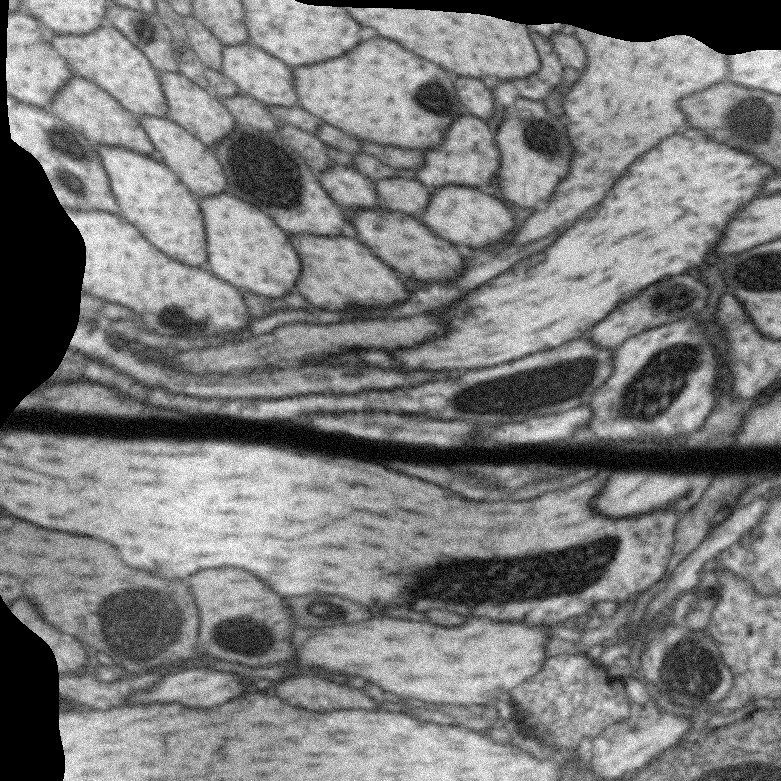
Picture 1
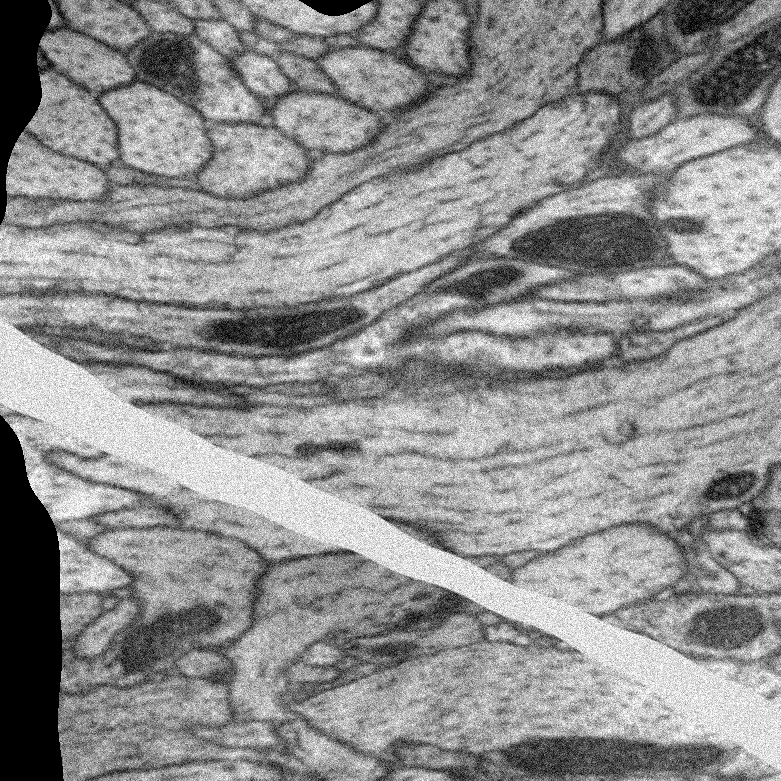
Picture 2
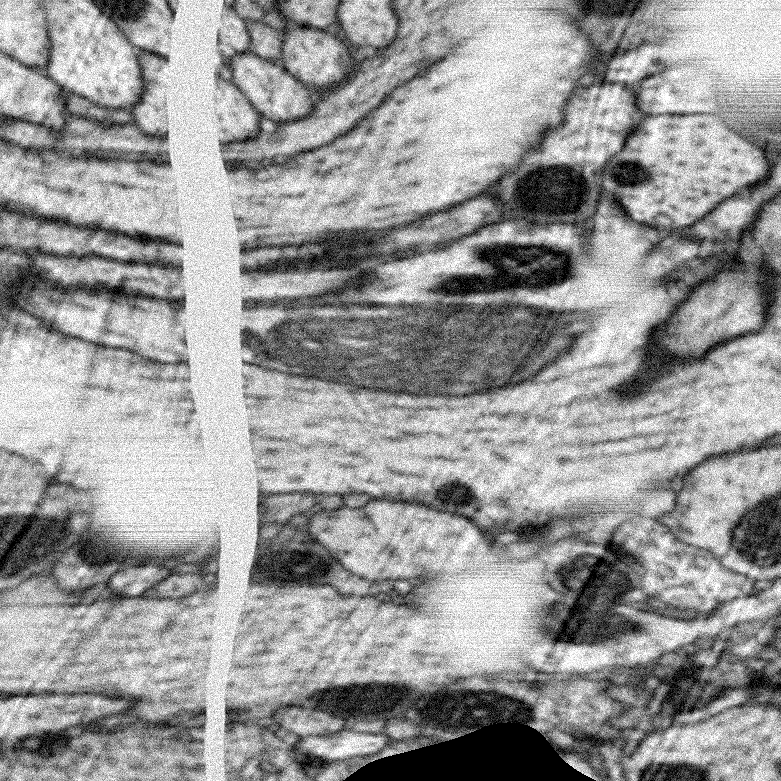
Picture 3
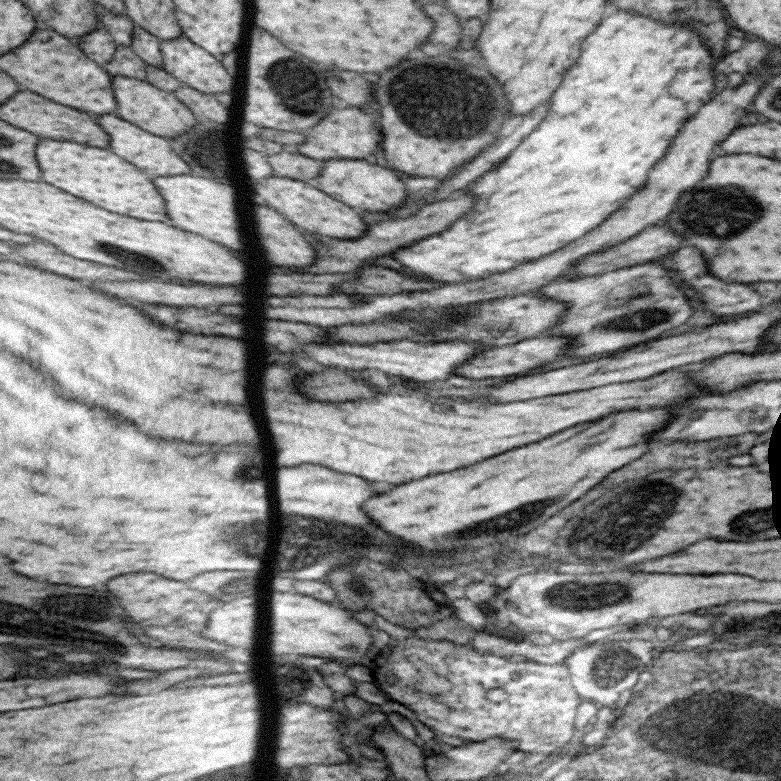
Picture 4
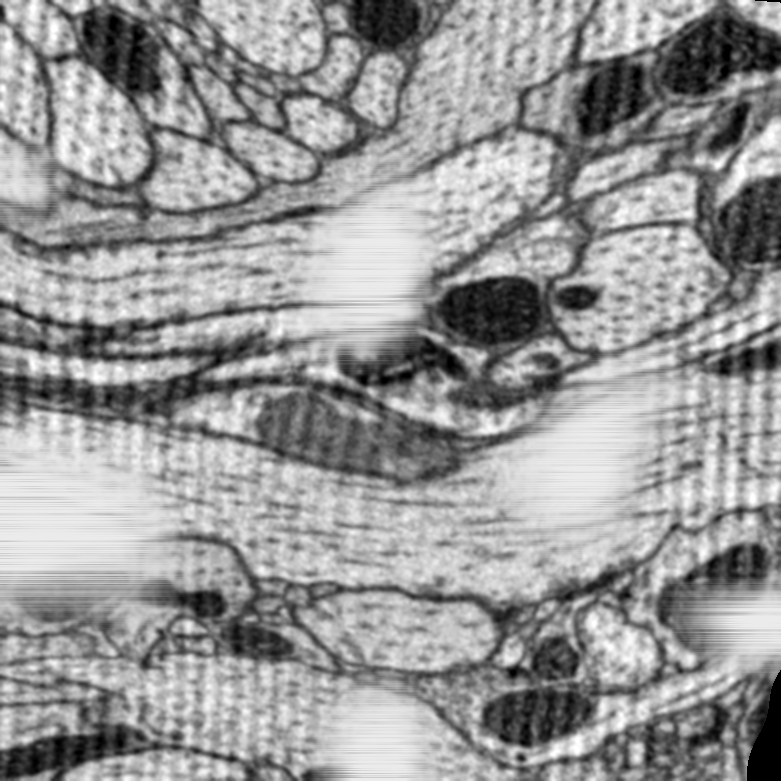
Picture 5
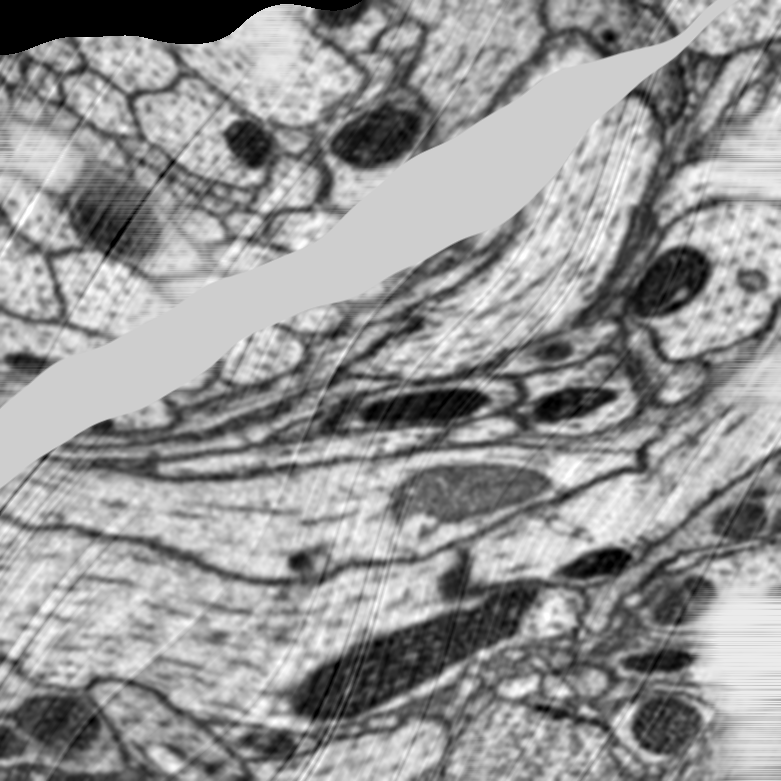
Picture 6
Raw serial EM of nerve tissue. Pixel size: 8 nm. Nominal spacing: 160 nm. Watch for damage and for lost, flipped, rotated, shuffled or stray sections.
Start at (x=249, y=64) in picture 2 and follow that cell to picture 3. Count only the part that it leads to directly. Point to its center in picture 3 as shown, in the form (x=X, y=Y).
(x=228, y=28)

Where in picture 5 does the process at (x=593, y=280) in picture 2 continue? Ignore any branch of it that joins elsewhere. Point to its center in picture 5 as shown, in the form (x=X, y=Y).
(x=546, y=356)

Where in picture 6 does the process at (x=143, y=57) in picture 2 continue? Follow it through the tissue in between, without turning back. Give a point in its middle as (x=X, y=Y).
(x=112, y=211)

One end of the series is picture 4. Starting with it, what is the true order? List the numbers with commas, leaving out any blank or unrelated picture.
4, 6, 1, 3, 5, 2

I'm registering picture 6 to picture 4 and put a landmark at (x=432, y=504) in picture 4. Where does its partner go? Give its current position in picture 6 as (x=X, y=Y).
(x=473, y=568)

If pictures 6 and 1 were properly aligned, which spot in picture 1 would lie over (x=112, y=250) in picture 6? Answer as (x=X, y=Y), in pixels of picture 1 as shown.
(x=272, y=217)

